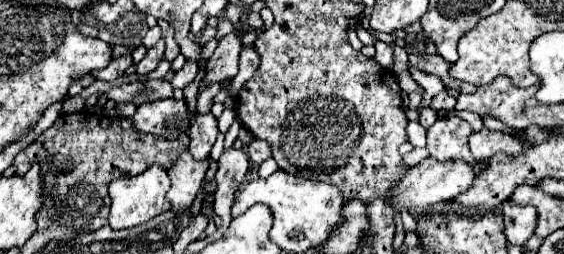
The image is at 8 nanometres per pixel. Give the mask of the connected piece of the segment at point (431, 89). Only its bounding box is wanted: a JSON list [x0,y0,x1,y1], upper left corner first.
[410,66,445,112]

